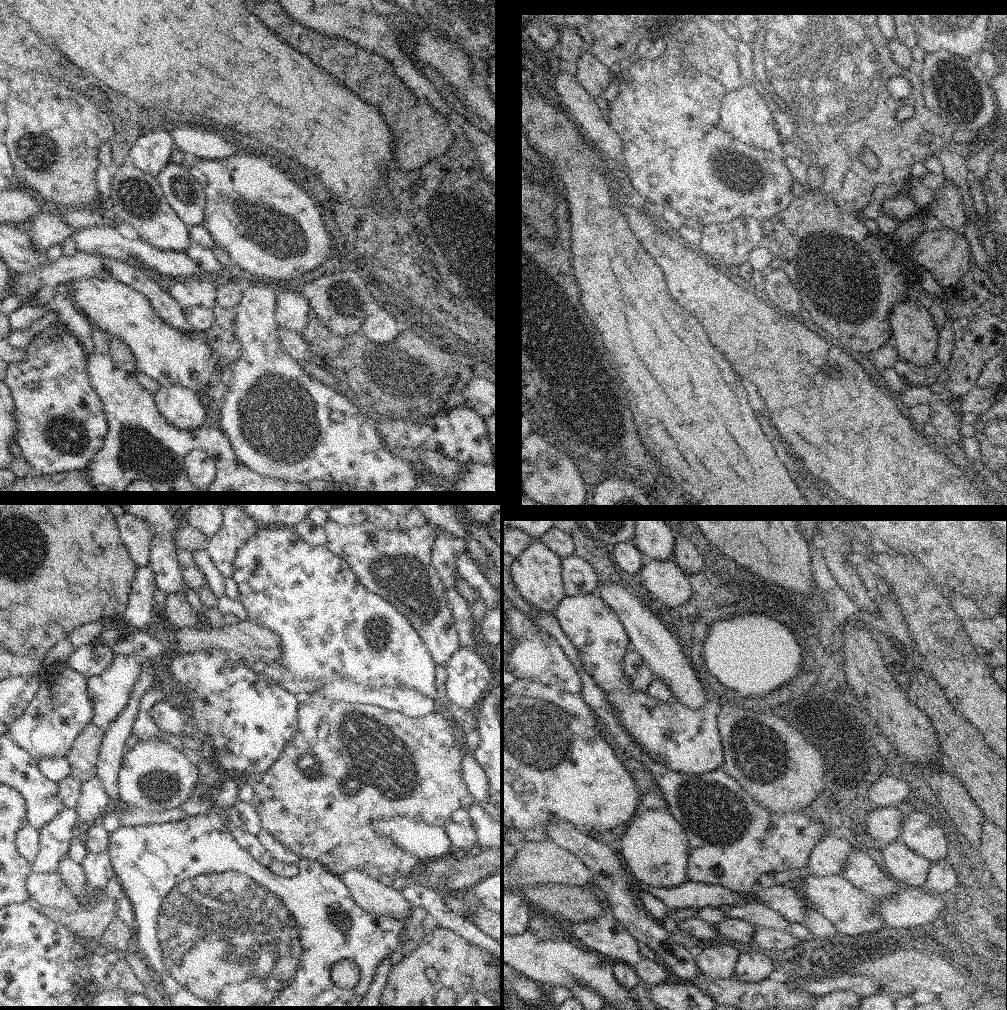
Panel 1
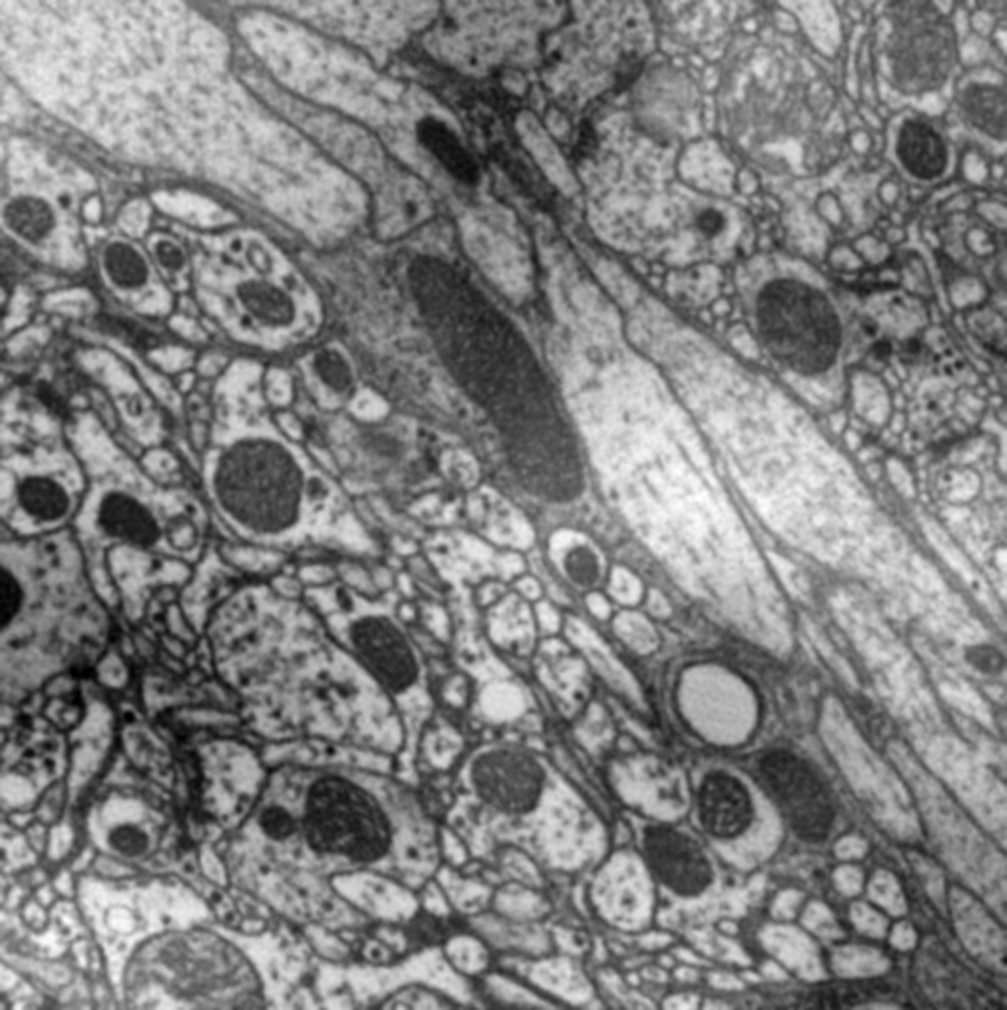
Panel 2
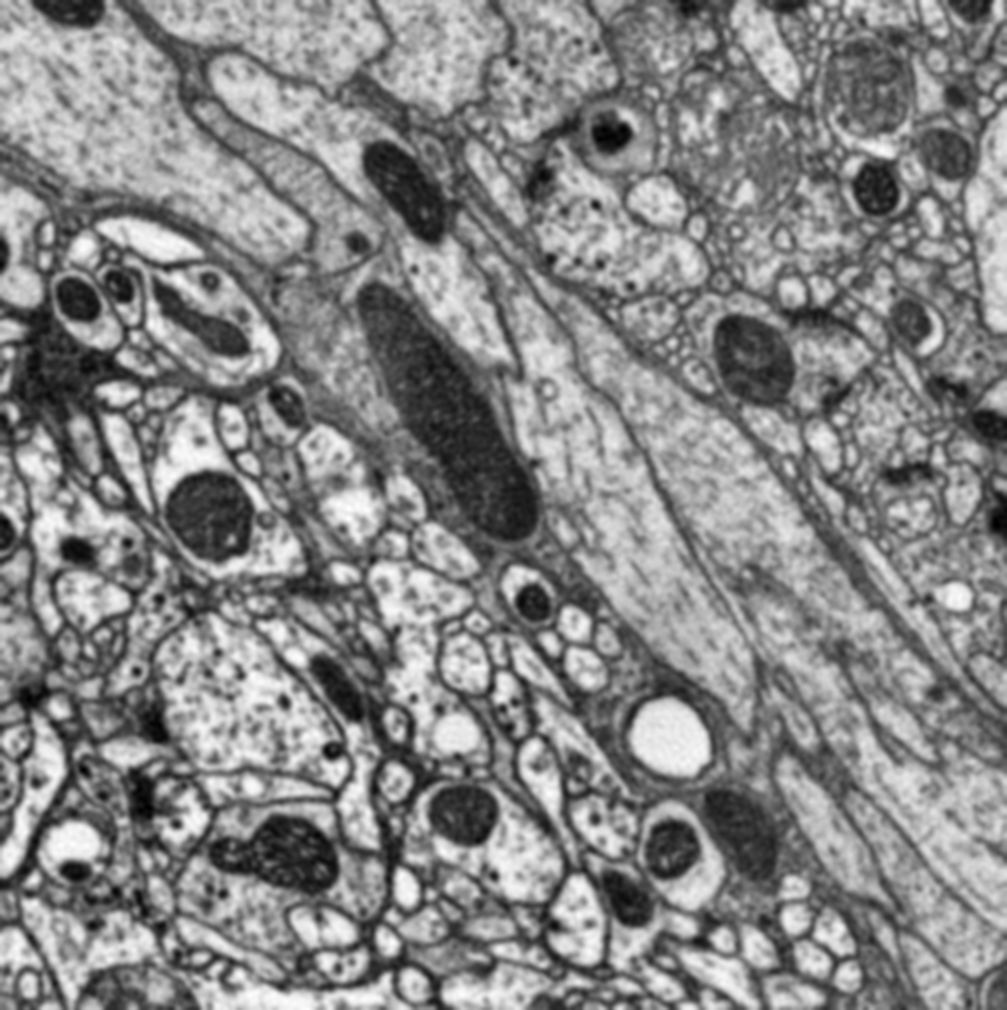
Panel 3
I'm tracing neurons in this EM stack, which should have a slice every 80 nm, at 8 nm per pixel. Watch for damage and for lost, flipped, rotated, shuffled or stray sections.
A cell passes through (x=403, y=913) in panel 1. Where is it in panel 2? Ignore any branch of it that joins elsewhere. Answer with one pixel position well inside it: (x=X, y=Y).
(x=324, y=942)

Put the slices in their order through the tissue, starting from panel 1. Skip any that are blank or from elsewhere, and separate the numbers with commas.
1, 2, 3

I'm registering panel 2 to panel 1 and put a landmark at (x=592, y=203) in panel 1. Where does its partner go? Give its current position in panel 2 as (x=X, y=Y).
(x=552, y=248)

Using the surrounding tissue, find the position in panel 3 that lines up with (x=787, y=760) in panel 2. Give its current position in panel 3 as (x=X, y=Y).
(x=736, y=795)

